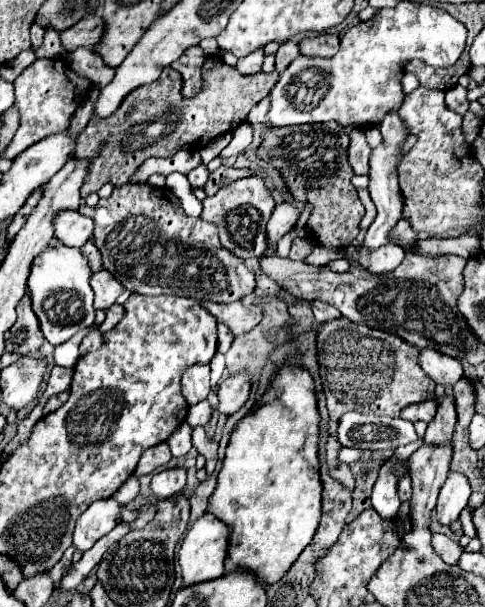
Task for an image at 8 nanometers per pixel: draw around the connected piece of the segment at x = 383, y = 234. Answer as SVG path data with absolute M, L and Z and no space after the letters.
M386 114L386 118L380 124L380 132L384 136L384 144L372 150L372 158L370 158L370 196L372 202L376 204L378 216L372 222L372 226L368 228L362 246L366 246L368 250L378 250L378 246L386 246L390 244L390 232L392 228L398 224L398 220L402 218L402 192L398 186L398 162L400 162L400 142L408 136L408 130L404 128L402 120L398 114Z

